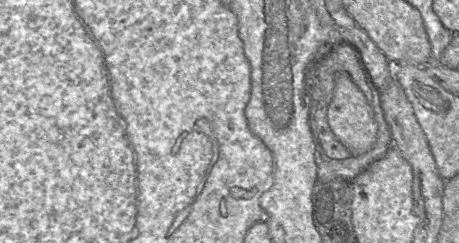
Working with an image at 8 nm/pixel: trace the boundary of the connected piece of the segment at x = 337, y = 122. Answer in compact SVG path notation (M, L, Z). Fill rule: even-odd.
M347 73L335 75L334 92L328 106L327 119L331 131L348 149L351 156L364 154L373 147L376 141L377 127L372 107Z

